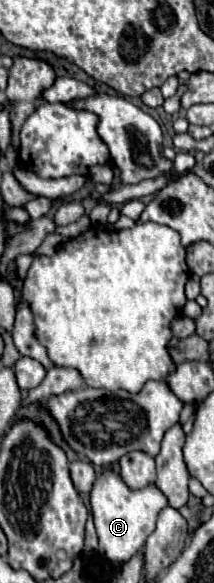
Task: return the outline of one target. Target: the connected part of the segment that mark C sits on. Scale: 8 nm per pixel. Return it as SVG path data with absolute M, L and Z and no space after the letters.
M106 469L96 479L94 489L90 491L90 505L92 505L92 513L94 513L96 533L100 539L98 553L112 567L120 567L144 547L148 535L156 527L158 513L168 503L166 503L166 497L162 495L162 491L158 491L154 485L144 487L142 491L130 491L118 473Z

